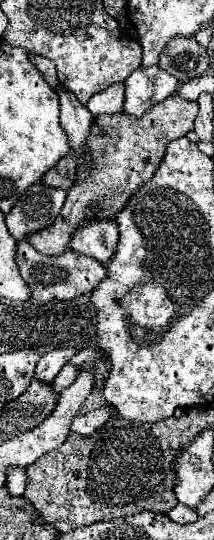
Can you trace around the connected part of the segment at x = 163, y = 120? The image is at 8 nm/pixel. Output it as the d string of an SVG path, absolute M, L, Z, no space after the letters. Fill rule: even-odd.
M172 94L164 102L154 104L142 118L130 118L124 112L94 118L88 136L88 148L94 158L92 168L84 166L84 170L78 172L78 180L70 188L70 200L66 200L66 204L62 206L56 222L44 230L38 230L36 234L30 234L26 240L40 254L58 256L68 250L68 242L82 220L116 218L132 192L136 192L140 184L148 182L154 176L166 154L166 146L192 130L196 114L196 102L188 102L178 94Z

